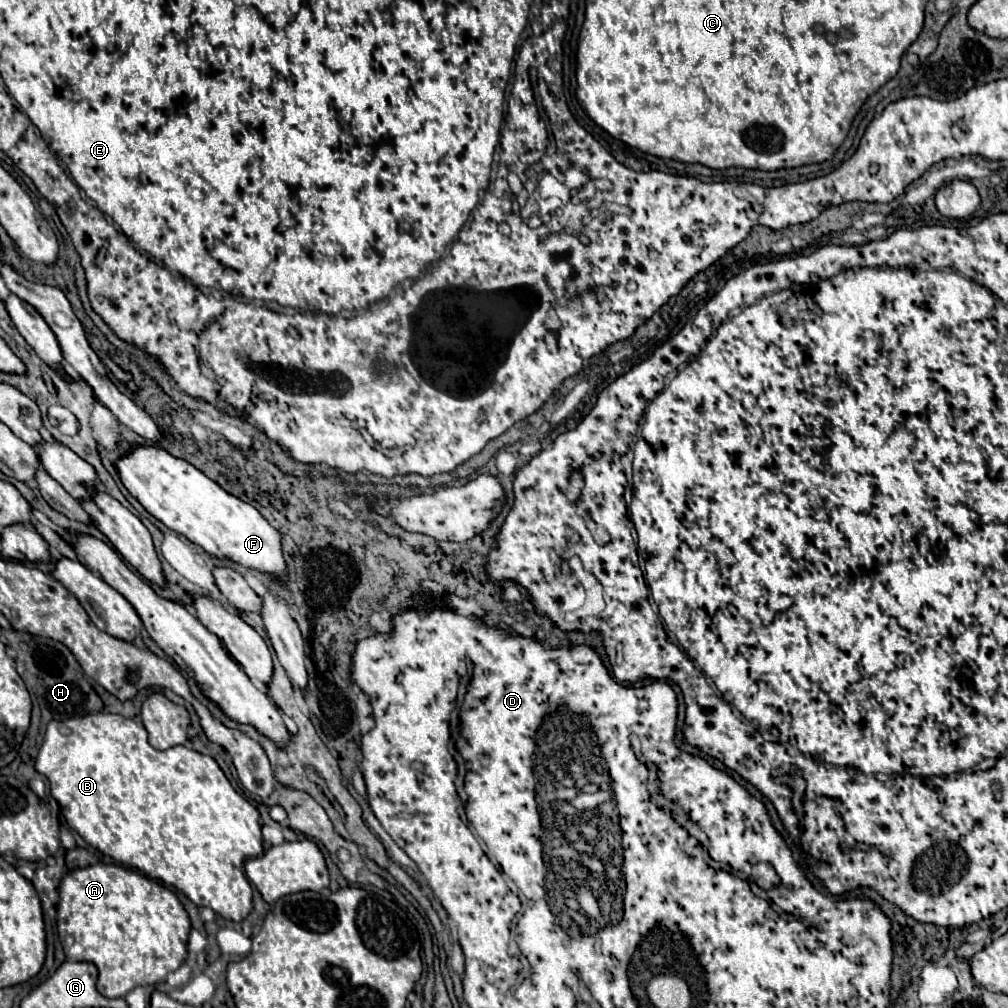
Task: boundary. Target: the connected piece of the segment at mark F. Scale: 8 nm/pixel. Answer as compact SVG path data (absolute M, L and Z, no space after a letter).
M138 446L116 460L116 470L126 490L162 524L202 546L216 558L230 558L258 572L270 572L276 578L286 576L280 550L280 534L250 504L222 490L214 480L190 462L168 454L158 446Z

